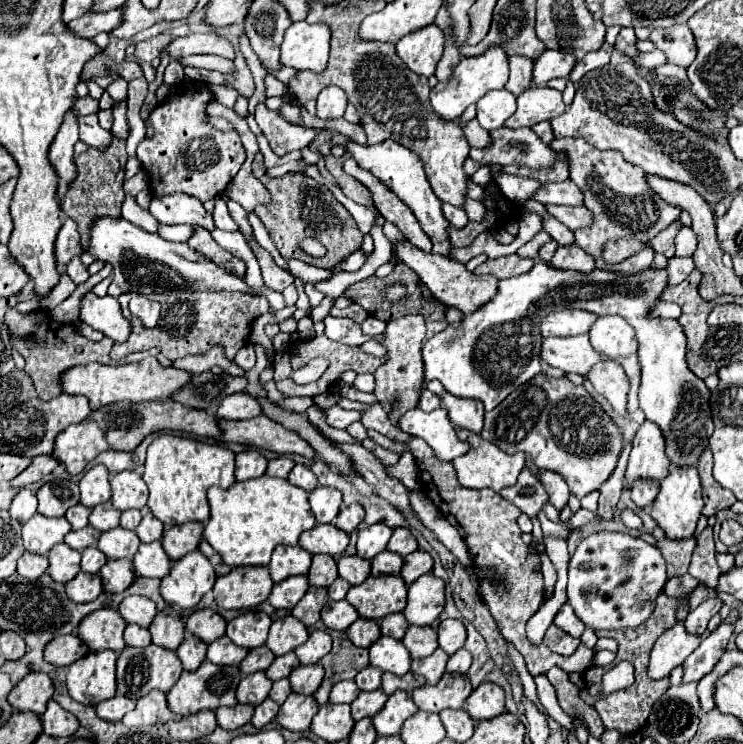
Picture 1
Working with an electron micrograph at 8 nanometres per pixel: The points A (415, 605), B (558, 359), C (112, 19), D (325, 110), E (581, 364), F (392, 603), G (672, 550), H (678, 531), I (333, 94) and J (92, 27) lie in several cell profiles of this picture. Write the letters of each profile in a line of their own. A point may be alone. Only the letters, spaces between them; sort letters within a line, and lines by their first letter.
A
B E
C J
D I
F
G
H

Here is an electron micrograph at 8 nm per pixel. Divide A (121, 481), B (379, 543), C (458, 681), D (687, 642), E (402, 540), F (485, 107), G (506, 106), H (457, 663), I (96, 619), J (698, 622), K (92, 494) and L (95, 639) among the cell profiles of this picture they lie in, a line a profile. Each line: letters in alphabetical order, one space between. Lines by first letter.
A
B
C
D
E
F G
H
I L
J
K

